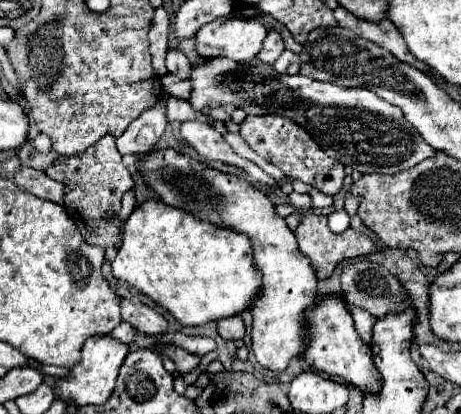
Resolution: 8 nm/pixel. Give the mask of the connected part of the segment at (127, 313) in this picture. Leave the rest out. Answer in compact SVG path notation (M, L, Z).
M127 298L119 300L121 306L121 318L129 322L137 332L147 332L147 334L161 334L167 332L167 322L161 314L157 314L153 308L137 302L133 304Z

